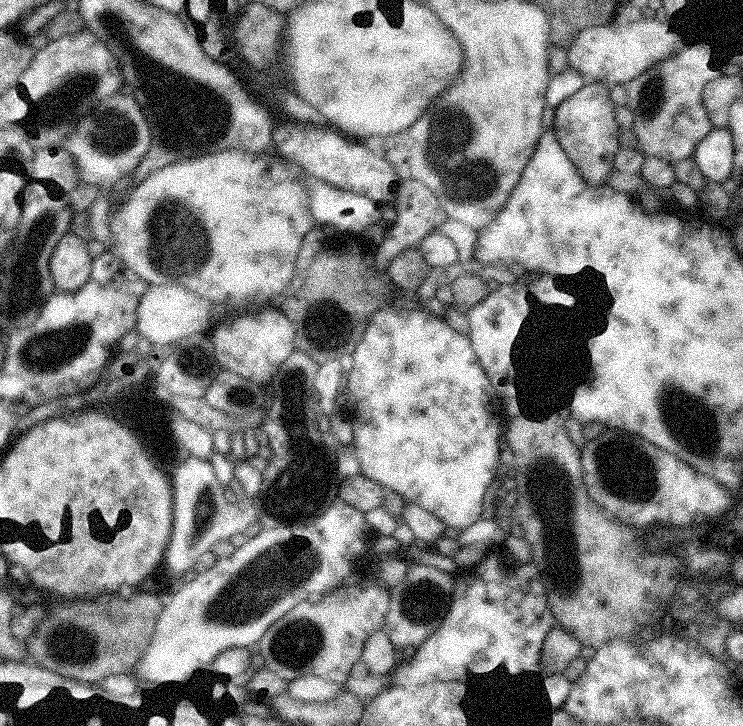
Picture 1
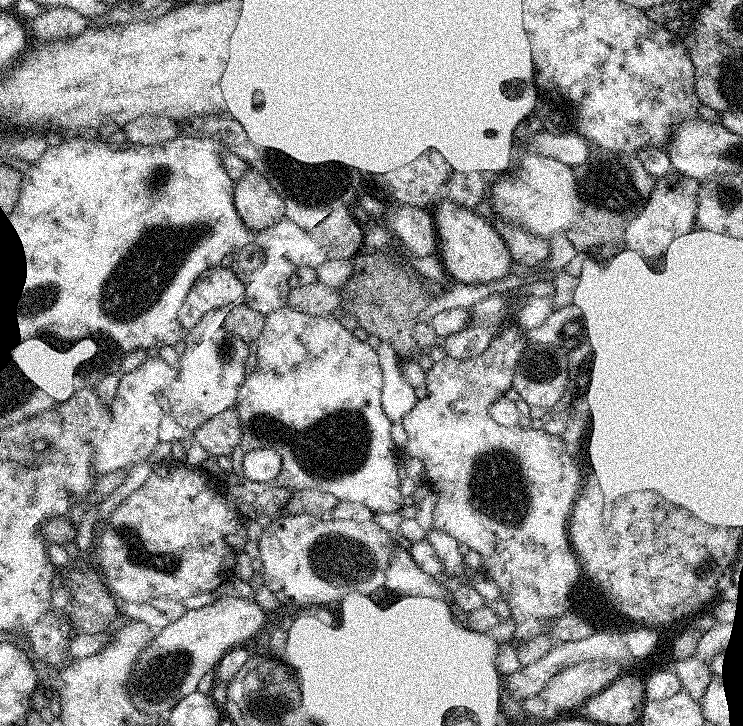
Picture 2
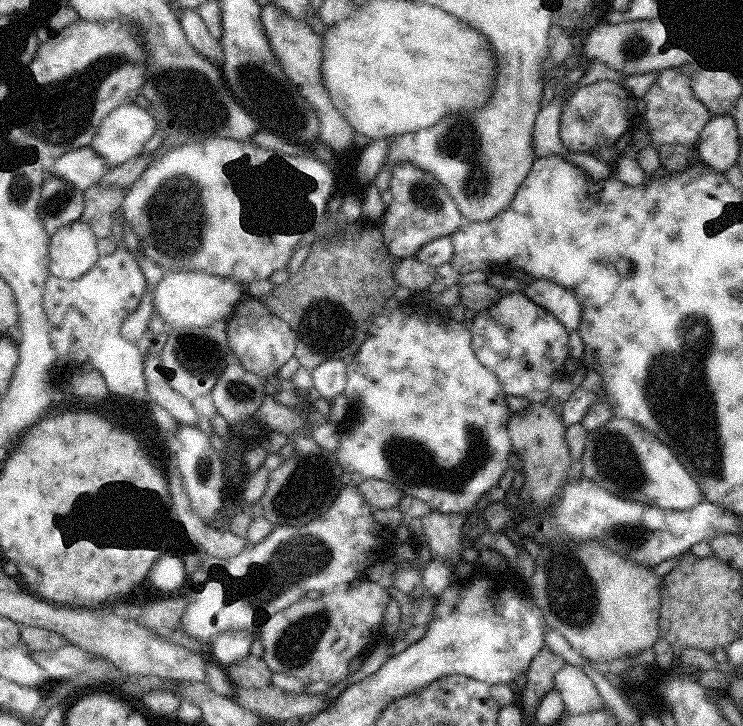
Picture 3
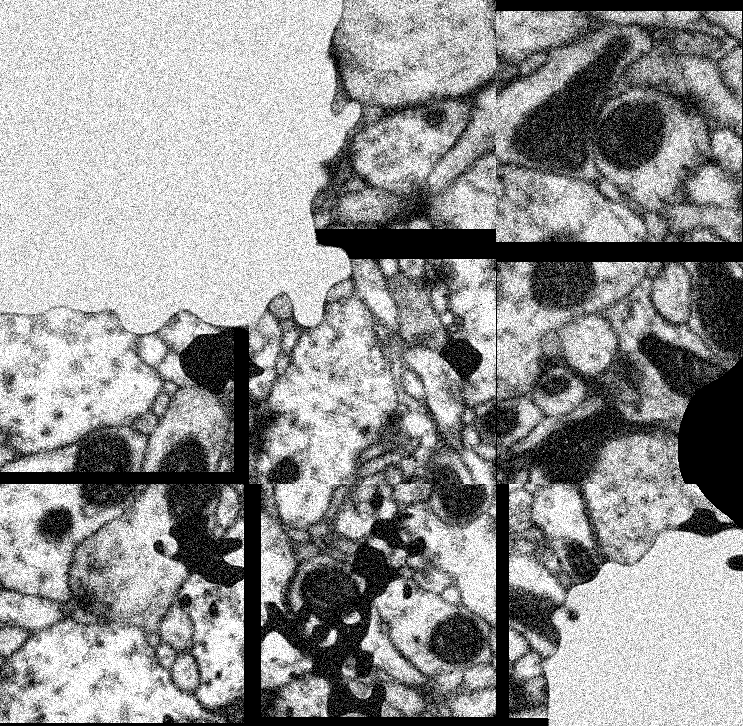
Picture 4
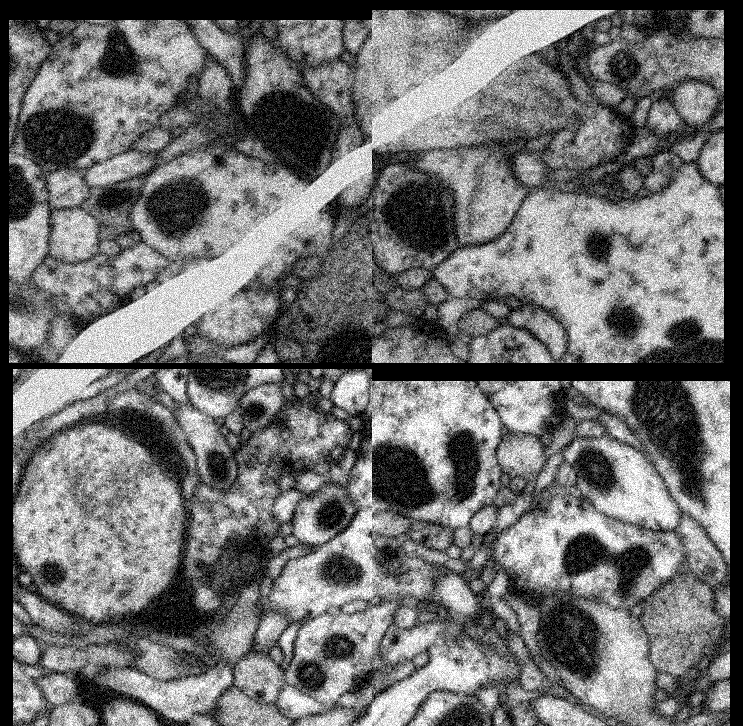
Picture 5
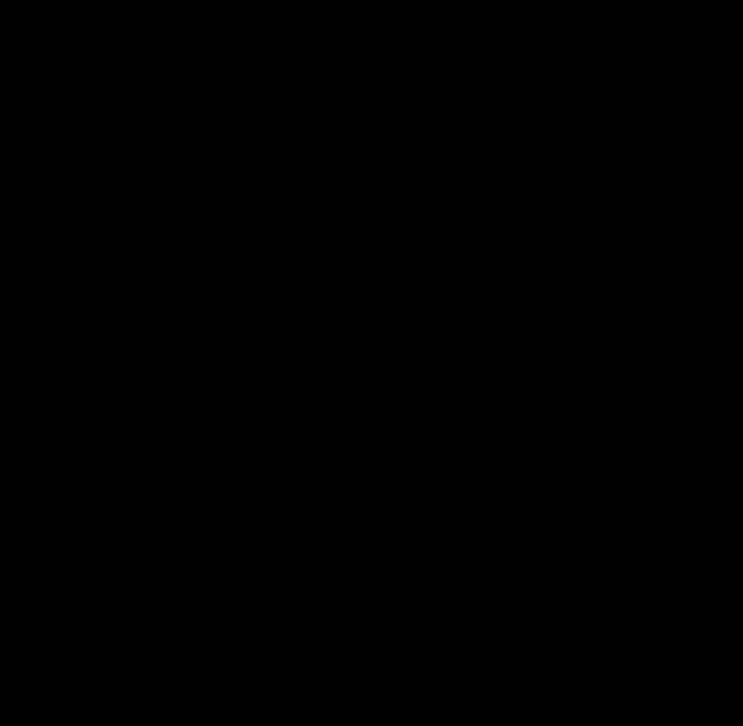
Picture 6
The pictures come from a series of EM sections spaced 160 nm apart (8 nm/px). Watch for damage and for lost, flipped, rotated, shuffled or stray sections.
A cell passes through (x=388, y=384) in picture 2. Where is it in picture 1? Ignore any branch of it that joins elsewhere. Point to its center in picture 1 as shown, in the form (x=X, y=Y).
(x=328, y=383)

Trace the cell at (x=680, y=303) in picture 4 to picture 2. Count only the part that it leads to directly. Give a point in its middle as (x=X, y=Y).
(x=668, y=217)

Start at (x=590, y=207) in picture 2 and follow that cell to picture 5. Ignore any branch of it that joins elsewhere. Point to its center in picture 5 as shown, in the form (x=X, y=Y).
(x=112, y=205)

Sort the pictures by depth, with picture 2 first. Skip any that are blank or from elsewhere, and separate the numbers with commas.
2, 5, 3, 1, 4

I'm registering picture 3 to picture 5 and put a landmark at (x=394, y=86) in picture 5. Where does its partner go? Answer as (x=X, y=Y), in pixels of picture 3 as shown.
(x=421, y=87)

